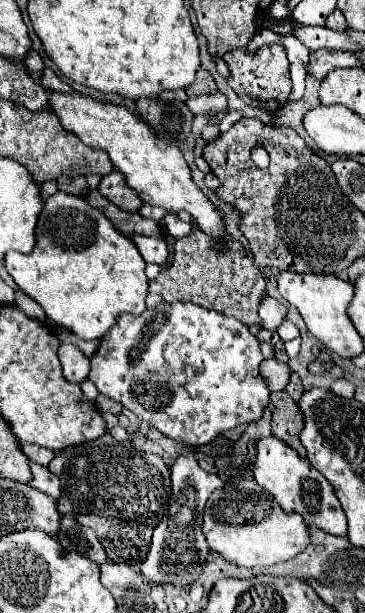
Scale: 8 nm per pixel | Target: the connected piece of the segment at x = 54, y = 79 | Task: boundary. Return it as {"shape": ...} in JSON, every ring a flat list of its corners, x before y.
{"shape":[[44,68,44,80,42,80,42,82,46,82,46,88,56,90,56,92,66,92,66,94,72,94,72,92,74,92,74,88,72,88,70,84,62,82,62,80,54,74,54,70,50,70,50,68]]}

